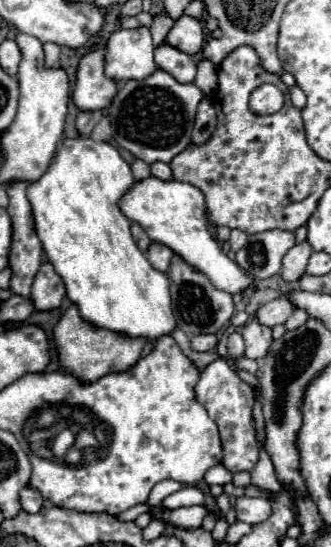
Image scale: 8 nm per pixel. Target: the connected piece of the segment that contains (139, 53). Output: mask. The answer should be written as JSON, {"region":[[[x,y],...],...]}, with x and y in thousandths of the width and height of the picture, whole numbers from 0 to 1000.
{"region":[[[356,53],[326,71],[320,137],[344,148],[441,144],[465,133],[465,82],[453,53]]]}

